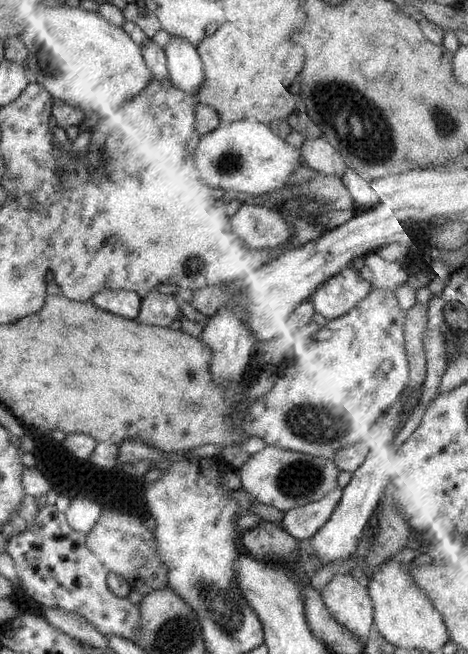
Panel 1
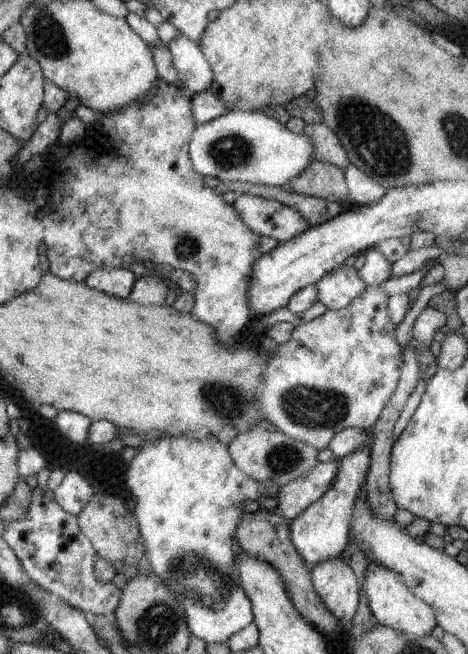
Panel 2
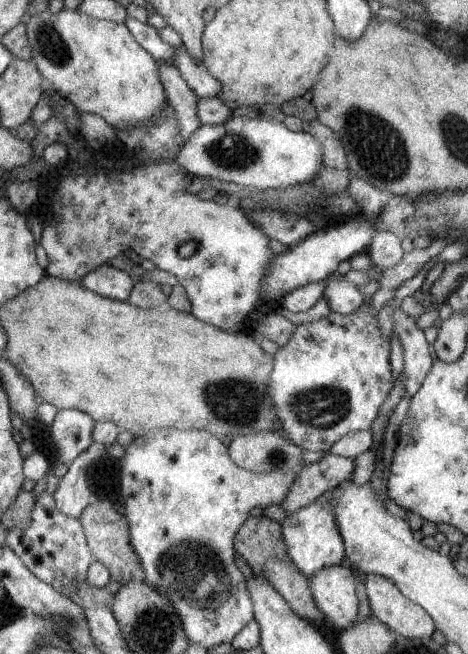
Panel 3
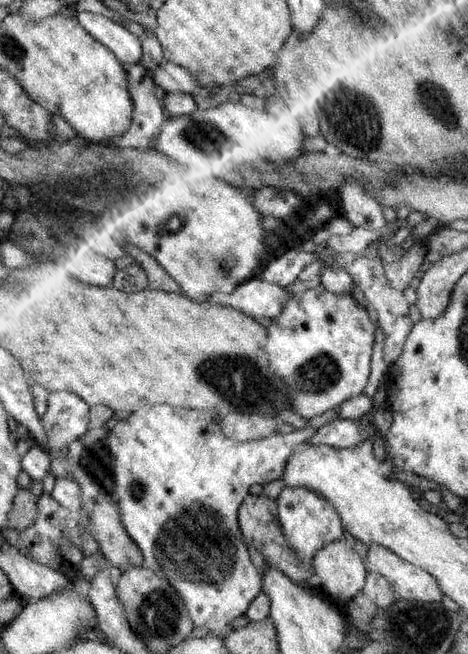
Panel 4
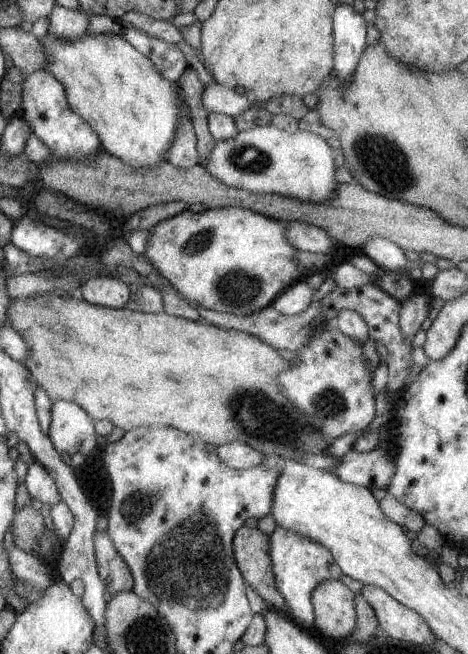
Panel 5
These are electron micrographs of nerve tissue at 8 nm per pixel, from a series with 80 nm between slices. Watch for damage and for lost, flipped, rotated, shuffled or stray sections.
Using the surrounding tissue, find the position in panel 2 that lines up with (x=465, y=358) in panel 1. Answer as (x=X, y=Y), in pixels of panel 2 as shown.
(x=464, y=348)

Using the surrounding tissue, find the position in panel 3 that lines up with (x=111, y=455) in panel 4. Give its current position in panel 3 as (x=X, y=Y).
(x=114, y=472)

